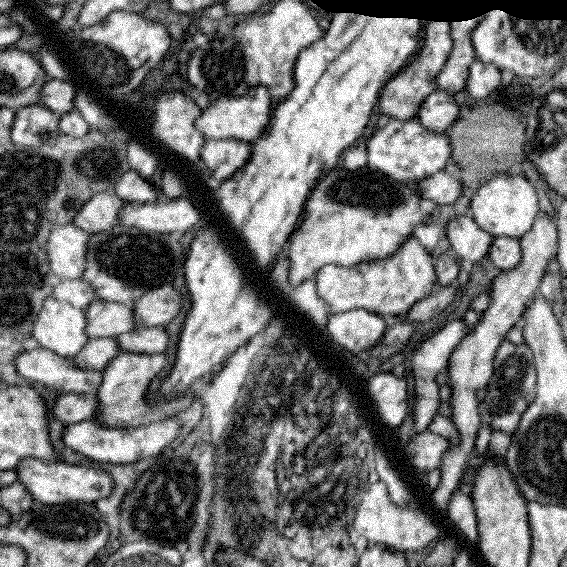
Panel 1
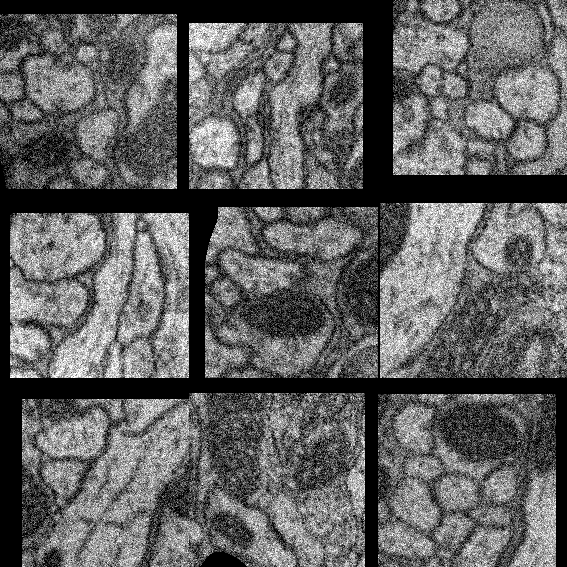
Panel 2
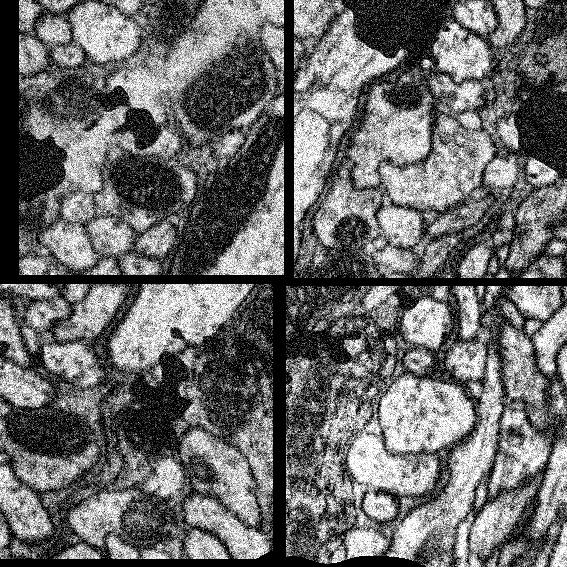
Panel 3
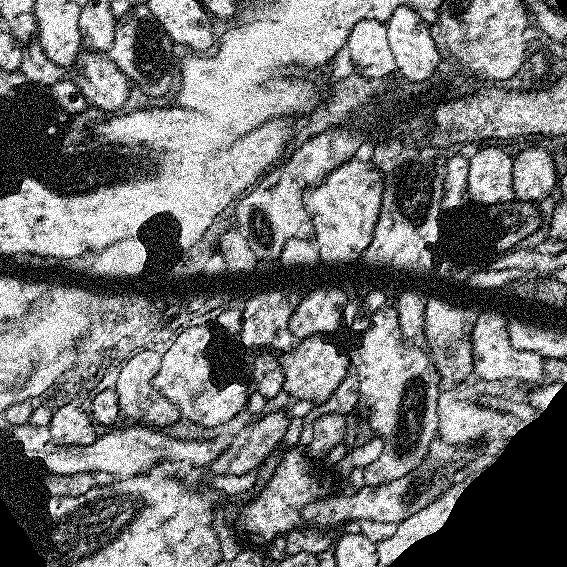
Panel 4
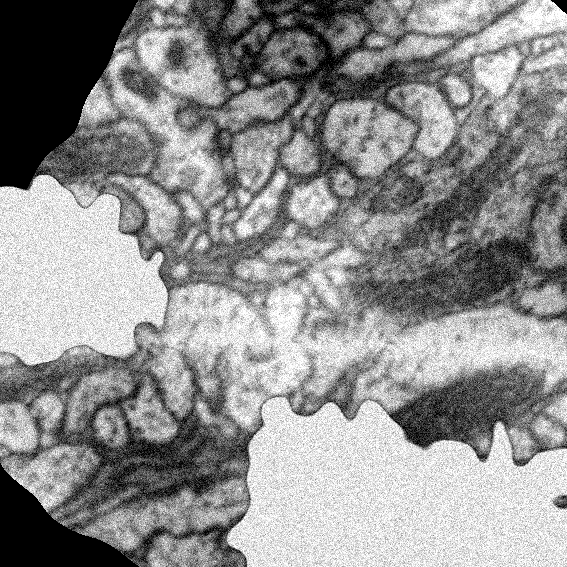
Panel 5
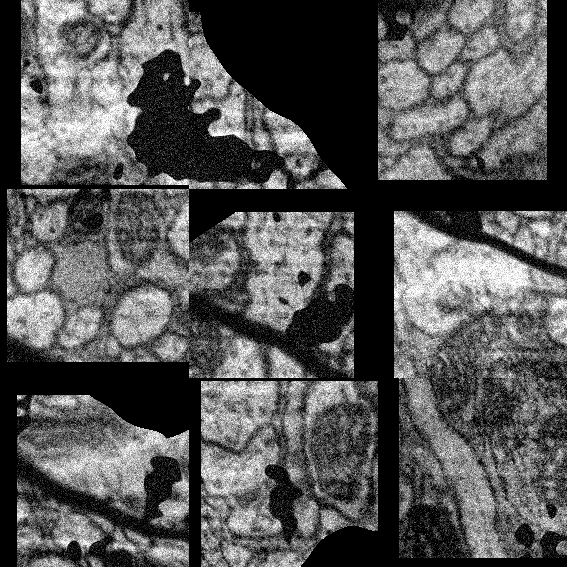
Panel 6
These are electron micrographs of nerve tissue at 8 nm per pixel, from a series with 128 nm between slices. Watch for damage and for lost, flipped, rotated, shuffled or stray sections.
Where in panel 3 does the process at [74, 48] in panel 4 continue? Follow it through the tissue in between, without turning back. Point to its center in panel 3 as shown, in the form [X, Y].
[70, 244]

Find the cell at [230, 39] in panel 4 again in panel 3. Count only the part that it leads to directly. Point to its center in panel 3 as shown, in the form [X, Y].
[229, 77]

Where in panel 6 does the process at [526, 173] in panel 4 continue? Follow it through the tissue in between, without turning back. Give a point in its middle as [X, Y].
[33, 269]

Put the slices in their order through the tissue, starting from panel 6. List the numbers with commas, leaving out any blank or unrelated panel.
6, 1, 2, 3, 5, 4

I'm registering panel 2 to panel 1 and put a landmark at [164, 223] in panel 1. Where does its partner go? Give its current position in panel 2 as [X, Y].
[512, 399]

